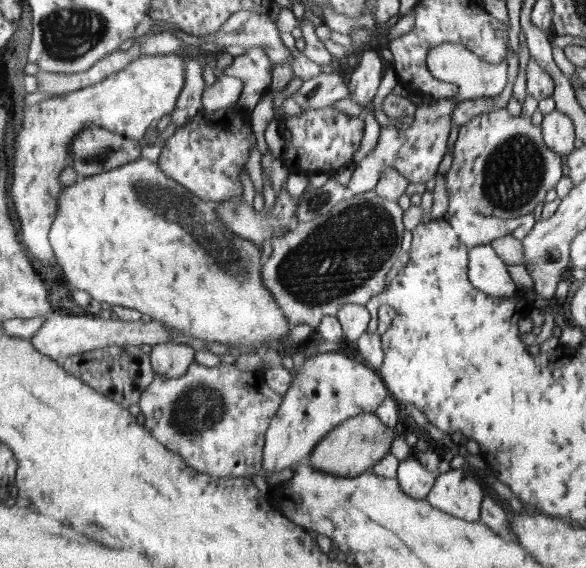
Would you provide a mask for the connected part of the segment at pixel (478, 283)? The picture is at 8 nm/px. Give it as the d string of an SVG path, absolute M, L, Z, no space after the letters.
M490 244L473 247L468 254L468 279L474 287L494 297L512 297L516 284Z

